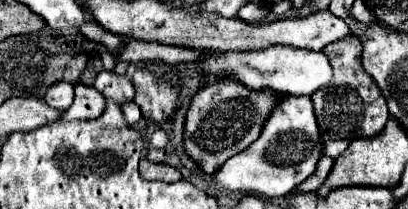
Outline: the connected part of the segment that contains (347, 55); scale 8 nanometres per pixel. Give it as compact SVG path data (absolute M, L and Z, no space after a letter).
M350 33L344 39L326 45L322 51L330 59L334 75L332 75L328 87L314 91L312 103L314 103L318 127L322 127L322 155L336 159L338 155L342 155L346 151L350 141L354 141L358 137L378 135L384 129L390 113L388 113L386 97L382 95L380 87L364 71L364 67L360 63L362 43L356 35Z

